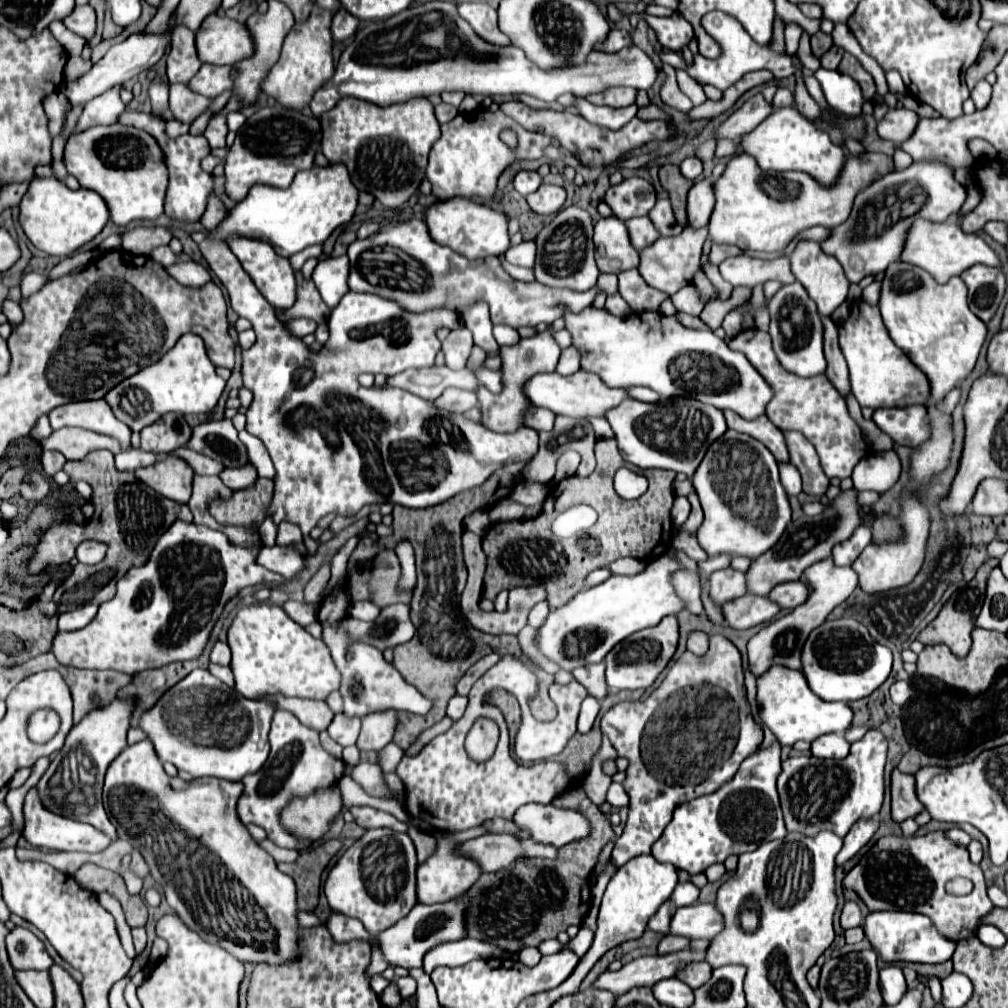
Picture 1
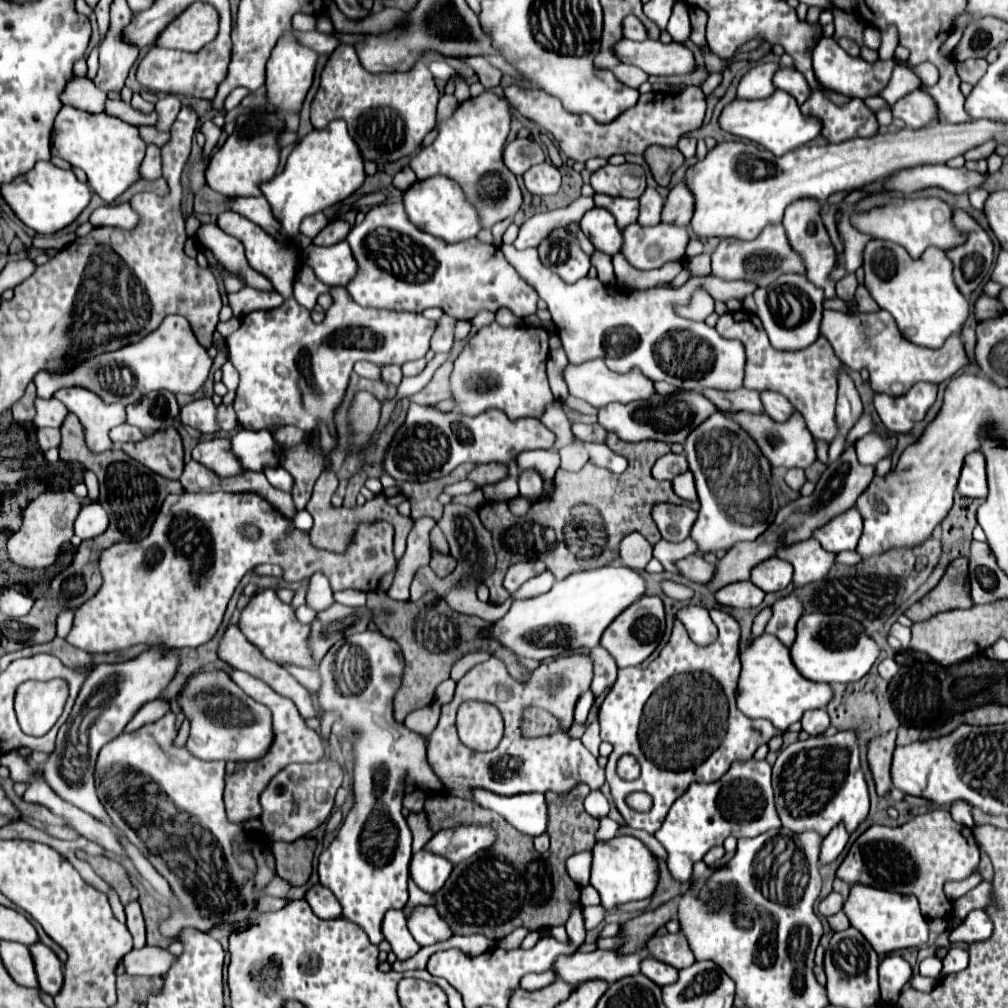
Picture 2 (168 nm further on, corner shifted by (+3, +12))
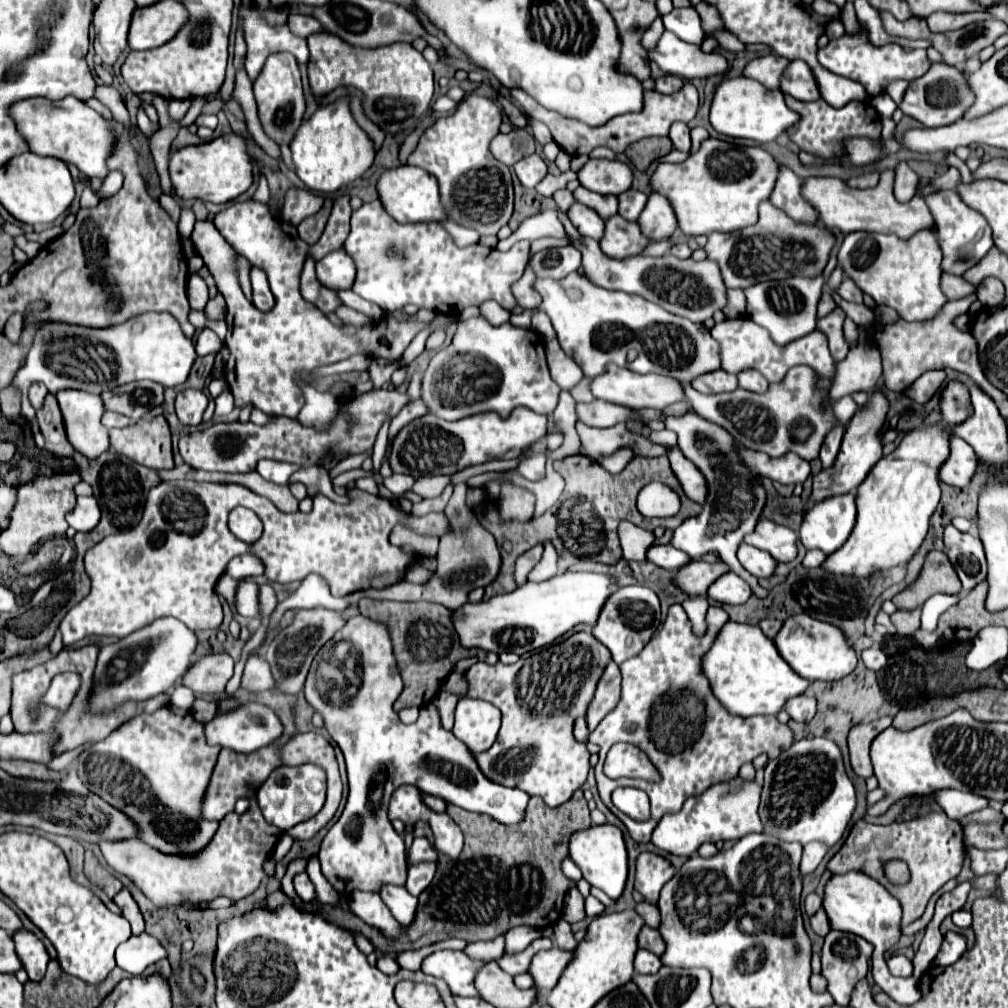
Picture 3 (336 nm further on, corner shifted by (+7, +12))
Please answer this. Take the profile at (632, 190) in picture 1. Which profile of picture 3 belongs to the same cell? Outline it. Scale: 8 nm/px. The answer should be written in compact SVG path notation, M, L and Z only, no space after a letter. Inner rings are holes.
M589 159L577 175L583 187L601 195L619 195L627 191L633 183L633 173L629 165L621 161Z

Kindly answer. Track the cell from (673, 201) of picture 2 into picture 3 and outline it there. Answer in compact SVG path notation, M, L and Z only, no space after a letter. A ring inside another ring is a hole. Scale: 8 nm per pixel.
M659 193L649 195L649 201L647 201L637 223L641 225L641 231L651 241L667 239L677 229L675 211L671 209L671 203L667 201L667 197L663 197Z

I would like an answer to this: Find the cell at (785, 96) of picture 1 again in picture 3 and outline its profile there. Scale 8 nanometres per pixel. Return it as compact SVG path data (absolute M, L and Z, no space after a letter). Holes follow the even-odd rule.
M803 61L789 63L789 67L781 75L779 89L785 95L791 95L799 101L817 101L821 97L817 83L815 83L815 77L813 77L811 69L807 67L807 63L803 63Z

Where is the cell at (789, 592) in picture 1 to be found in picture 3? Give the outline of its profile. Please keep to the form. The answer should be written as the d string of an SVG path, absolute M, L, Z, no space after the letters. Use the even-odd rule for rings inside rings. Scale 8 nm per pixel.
M743 543L739 547L737 559L757 579L769 579L769 577L773 577L775 569L777 569L777 561L769 553L763 553L747 543Z

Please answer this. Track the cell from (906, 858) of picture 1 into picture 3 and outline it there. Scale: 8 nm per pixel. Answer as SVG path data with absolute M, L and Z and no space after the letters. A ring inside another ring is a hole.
M943 811L927 813L923 817L903 821L903 823L891 823L891 825L885 825L885 827L869 823L871 841L869 841L869 845L859 847L855 843L855 837L865 825L867 825L865 821L855 823L855 827L851 829L845 845L829 861L827 869L833 875L843 875L843 873L849 873L849 871L861 871L861 873L877 879L881 885L885 885L885 889L893 897L897 897L901 901L903 925L909 925L909 923L913 923L915 919L919 919L923 915L931 895L939 887L943 887L949 879L955 879L961 873L963 861L967 857L965 843L963 843L963 827L959 825L959 821L951 821ZM895 853L905 853L905 863L907 863L909 873L911 873L911 877L905 885L895 885L885 875L885 863L889 859L895 859Z

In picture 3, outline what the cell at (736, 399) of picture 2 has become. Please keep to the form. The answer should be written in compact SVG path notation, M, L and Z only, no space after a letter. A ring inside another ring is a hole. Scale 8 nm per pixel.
M713 371L713 373L705 373L701 377L697 377L693 383L691 383L699 393L727 393L727 391L735 391L739 387L737 383L737 377L727 373L727 371Z

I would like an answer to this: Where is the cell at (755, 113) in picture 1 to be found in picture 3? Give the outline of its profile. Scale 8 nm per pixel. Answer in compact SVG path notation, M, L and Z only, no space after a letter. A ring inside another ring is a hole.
M769 53L765 57L757 57L757 59L749 61L743 69L743 75L759 81L761 85L765 85L769 89L775 89L775 87L779 87L779 77L787 65L789 65L787 59L779 57L777 53Z

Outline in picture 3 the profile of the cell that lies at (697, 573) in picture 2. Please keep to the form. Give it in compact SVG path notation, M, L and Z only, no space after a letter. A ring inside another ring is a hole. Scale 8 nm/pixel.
M653 545L651 549L647 549L647 561L667 569L667 571L679 571L683 565L691 563L691 557L679 549L675 549L673 545Z

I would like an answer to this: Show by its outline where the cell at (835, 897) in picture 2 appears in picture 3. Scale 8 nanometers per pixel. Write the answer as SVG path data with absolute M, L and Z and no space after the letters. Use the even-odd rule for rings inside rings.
M817 893L807 895L807 899L805 899L805 911L807 911L809 915L813 915L815 911L819 911L821 907L823 907L823 897L821 897L821 895L817 895Z

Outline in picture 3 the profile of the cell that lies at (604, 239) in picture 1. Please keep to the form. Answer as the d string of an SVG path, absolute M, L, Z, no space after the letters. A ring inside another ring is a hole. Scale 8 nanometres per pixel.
M573 203L573 207L569 209L569 219L575 225L575 229L583 235L583 237L591 237L595 241L603 239L605 233L605 221L587 205L581 203Z

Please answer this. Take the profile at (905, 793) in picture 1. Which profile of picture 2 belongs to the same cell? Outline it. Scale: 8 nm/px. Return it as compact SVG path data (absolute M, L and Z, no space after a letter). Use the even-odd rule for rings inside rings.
M889 731L881 737L875 737L867 743L867 763L871 777L875 781L877 795L883 797L891 789L891 751L895 749L895 731Z

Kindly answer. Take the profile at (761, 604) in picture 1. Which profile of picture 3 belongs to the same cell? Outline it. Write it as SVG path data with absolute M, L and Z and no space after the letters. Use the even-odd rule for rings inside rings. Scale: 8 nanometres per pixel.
M729 571L723 577L719 577L719 581L715 581L711 585L707 595L725 605L741 605L753 595L753 591L747 585L747 581L743 581L739 575Z

